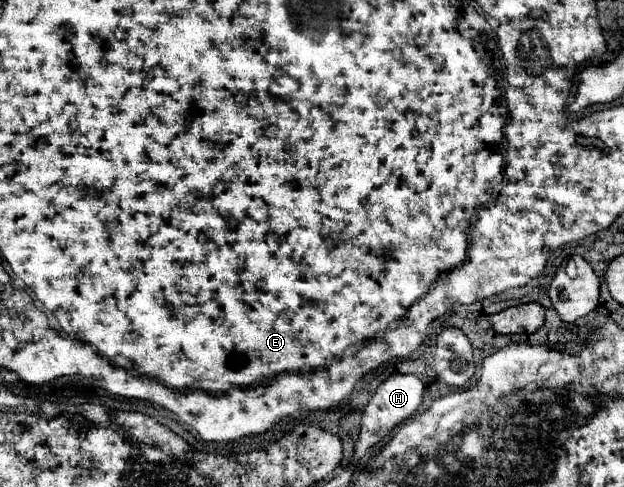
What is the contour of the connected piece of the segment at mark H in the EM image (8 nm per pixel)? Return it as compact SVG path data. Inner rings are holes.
M394 373L386 381L382 381L378 385L376 393L372 395L370 403L364 409L360 439L356 441L356 455L362 457L370 447L378 445L384 437L388 437L396 425L412 419L420 411L422 401L424 401L424 385L422 385L422 381L416 375Z

